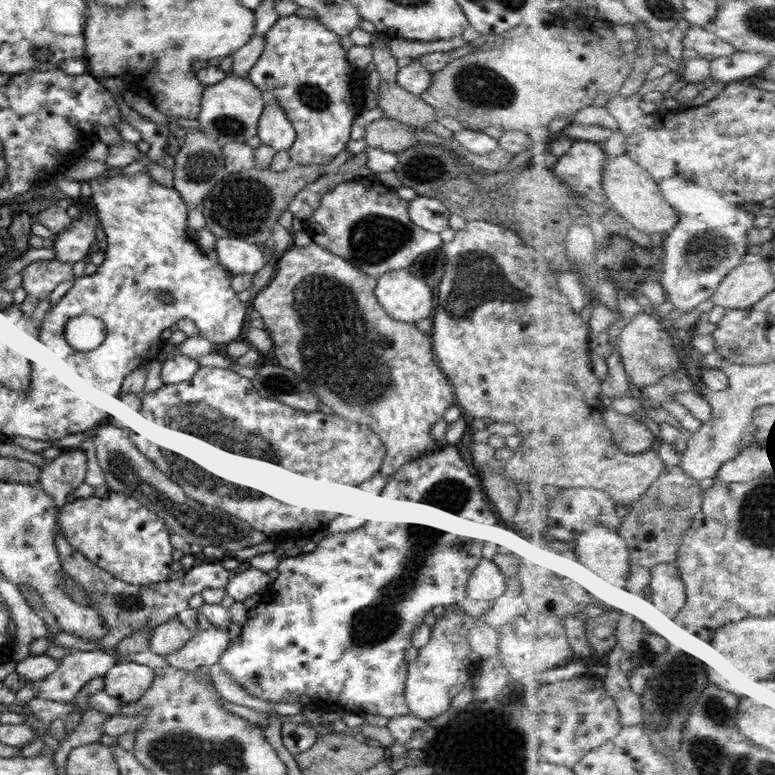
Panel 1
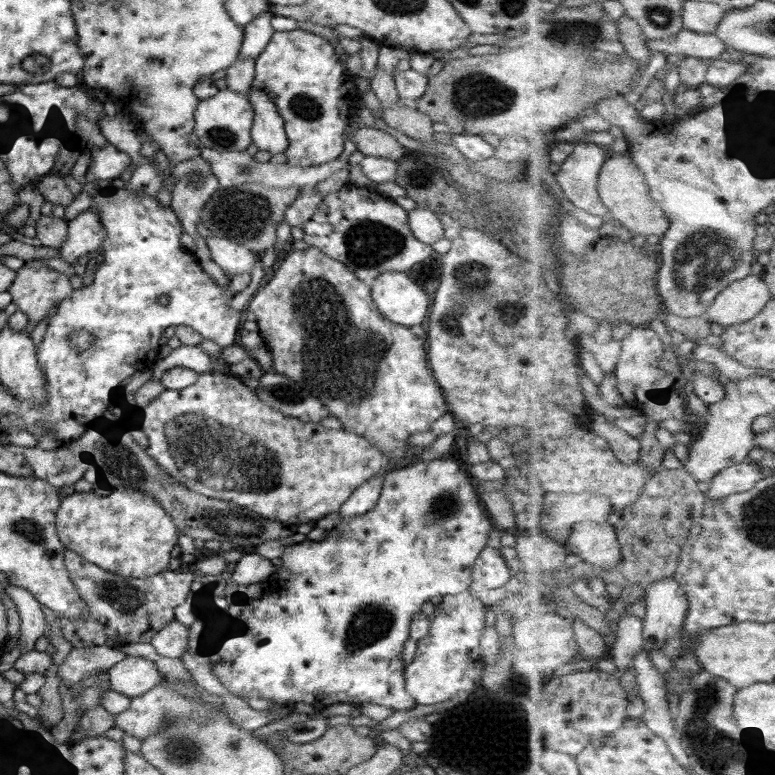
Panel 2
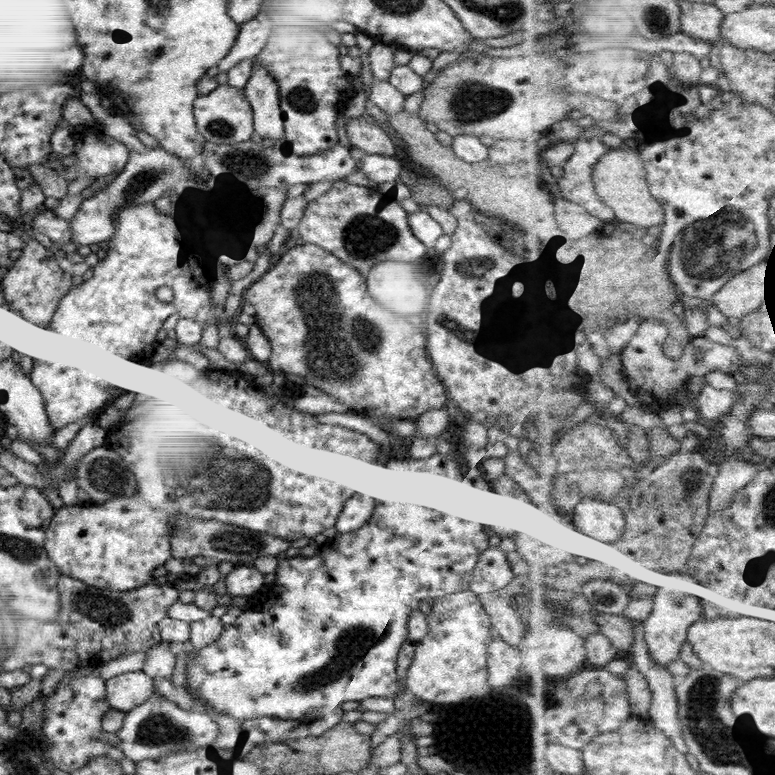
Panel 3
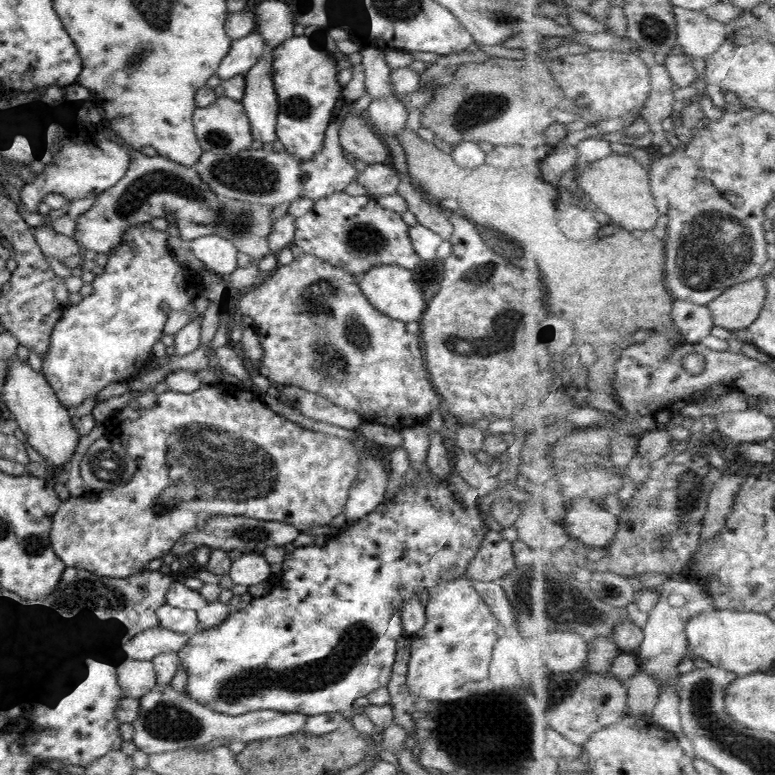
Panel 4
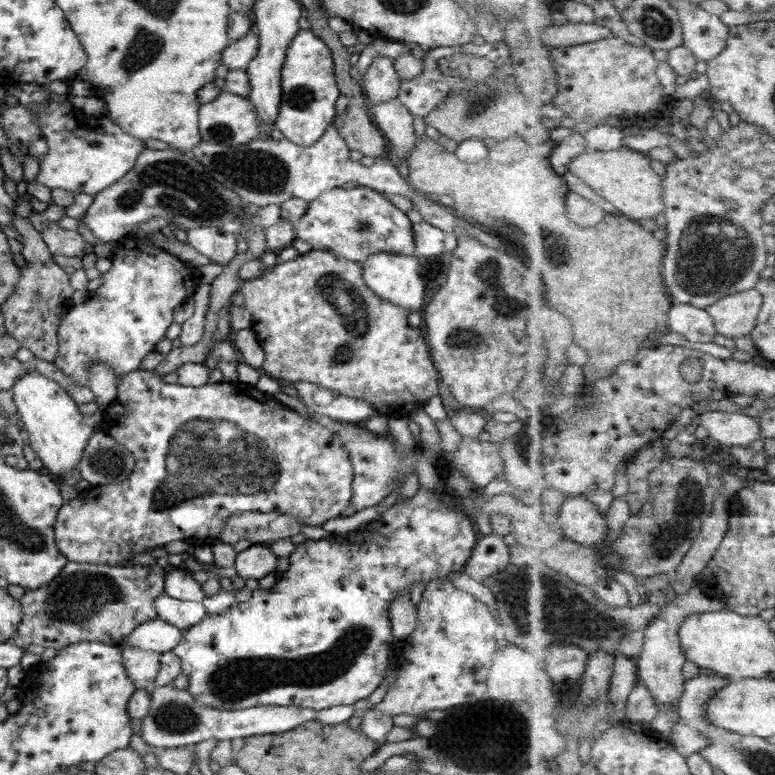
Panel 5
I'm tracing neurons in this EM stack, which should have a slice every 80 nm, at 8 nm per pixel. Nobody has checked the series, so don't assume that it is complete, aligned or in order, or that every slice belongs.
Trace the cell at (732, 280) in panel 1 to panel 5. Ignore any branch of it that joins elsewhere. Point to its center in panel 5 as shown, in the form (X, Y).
(737, 315)

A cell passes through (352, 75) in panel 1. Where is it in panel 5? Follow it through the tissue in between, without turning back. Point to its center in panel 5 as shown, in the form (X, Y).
(310, 92)

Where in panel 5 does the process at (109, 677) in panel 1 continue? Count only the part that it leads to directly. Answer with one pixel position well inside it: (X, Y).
(141, 666)

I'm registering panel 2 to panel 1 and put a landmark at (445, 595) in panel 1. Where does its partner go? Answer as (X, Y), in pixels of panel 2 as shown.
(448, 588)

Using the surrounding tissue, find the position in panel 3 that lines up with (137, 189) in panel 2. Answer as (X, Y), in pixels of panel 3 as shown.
(136, 184)

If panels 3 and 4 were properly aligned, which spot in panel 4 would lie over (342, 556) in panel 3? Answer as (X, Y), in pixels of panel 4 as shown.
(348, 545)

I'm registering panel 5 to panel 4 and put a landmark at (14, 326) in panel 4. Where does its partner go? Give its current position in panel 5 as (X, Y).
(18, 320)

